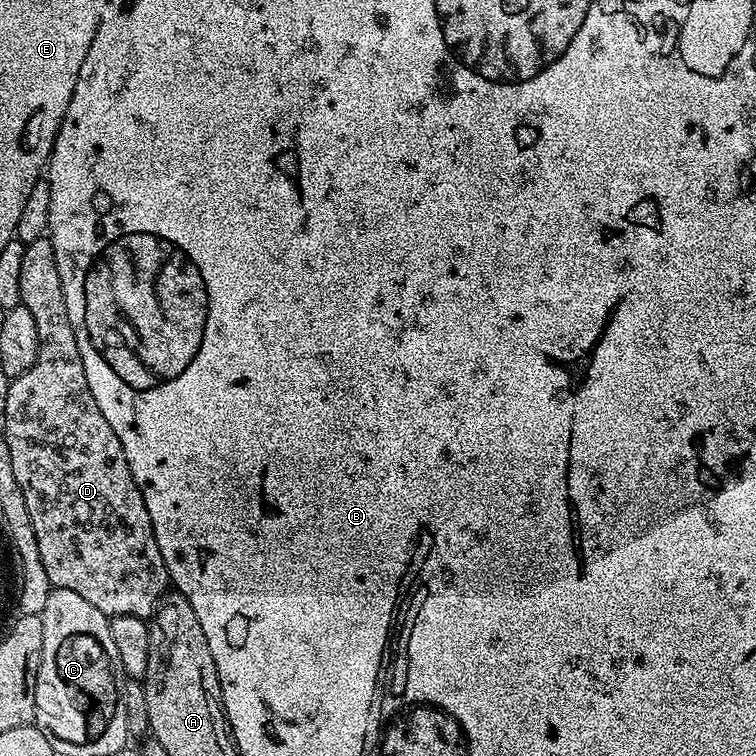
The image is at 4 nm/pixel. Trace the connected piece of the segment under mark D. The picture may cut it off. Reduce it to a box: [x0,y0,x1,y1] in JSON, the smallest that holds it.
[2,235,169,617]

